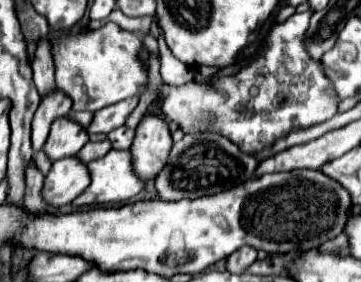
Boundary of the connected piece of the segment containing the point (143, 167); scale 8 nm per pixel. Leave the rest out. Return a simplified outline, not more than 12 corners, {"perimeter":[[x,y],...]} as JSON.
{"perimeter":[[144,115],[130,147],[132,171],[148,183],[168,161],[172,137],[160,115]]}

